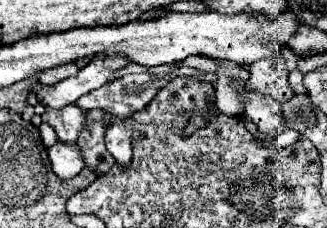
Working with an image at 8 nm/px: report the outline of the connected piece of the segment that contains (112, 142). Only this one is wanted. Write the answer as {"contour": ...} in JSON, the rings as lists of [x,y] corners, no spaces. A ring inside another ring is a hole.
{"contour":[[[123,119],[121,123],[113,123],[105,131],[107,151],[115,157],[115,161],[119,161],[125,167],[131,163],[131,155],[133,155],[131,133],[133,133],[133,119]]]}

